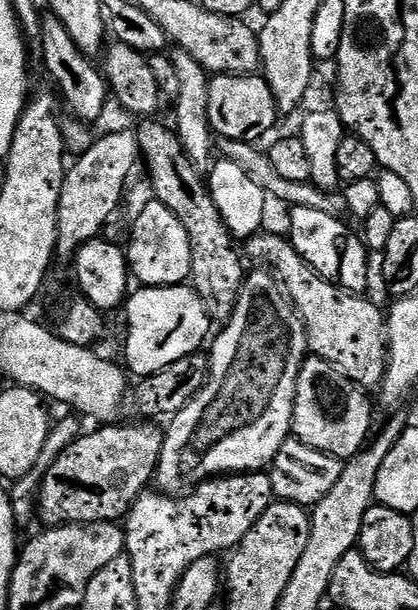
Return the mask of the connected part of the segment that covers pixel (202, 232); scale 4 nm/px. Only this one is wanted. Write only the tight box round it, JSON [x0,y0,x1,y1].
[135,117,247,325]

